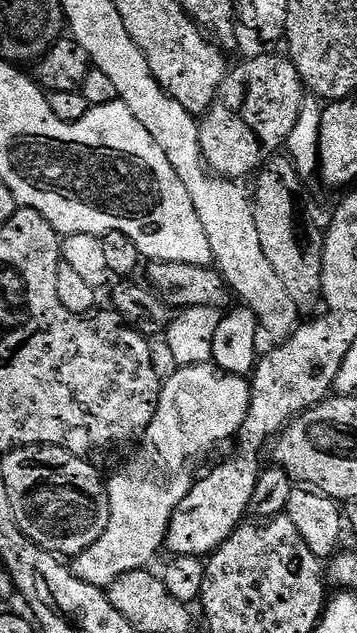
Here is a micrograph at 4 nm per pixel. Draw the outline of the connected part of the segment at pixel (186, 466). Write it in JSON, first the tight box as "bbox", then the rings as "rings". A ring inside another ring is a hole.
{"bbox":[71,363,252,590],"rings":[[[213,363],[177,367],[175,371],[161,383],[158,410],[142,437],[144,449],[125,472],[107,477],[110,522],[102,538],[71,561],[72,573],[90,586],[107,590],[122,574],[151,565],[148,563],[165,547],[170,518],[182,498],[190,494],[200,460],[206,459],[216,444],[231,441],[246,422],[252,386],[245,377],[224,372]]]}

